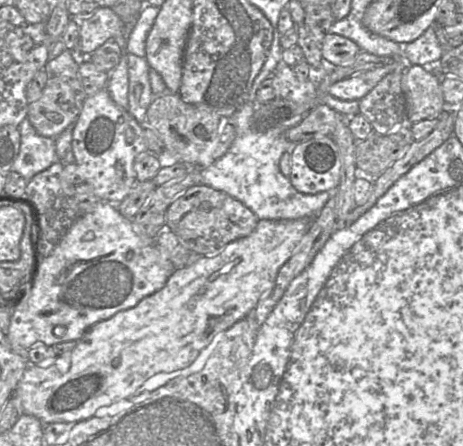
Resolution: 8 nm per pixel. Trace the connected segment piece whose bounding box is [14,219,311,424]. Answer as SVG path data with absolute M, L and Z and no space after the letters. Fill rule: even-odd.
M311 219L297 220L259 220L254 231L241 239L235 240L227 245L223 250L213 255L205 257L196 257L194 261L182 269L176 269L167 281L166 285L154 293L144 298L135 307L117 312L111 318L103 320L92 326L81 339L77 341L75 348L63 355L57 357L44 365L30 364L25 370L19 381L14 395L17 396L22 405L23 413L38 418L43 424L50 423L77 423L92 417L100 408L106 407L115 401L124 399L136 392L150 377L158 373L168 373L184 369L191 365L202 351L208 347L213 340L223 331L231 327L237 321L245 318L249 312L255 308L258 302L270 293L274 286L277 274L280 268L287 262L296 250L299 242L308 232L311 225Z

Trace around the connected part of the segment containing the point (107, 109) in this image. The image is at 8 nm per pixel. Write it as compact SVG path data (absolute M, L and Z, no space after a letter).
M106 88L86 98L83 108L74 124L71 151L75 158L75 164L82 172L85 184L91 186L94 193L103 202L119 204L128 196L136 184L134 161L139 154L147 152L143 131L144 128L141 124L127 110L118 106L113 101Z

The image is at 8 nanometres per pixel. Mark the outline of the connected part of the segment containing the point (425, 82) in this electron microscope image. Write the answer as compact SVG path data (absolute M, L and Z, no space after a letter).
M408 65L402 76L407 117L411 123L434 118L445 111L441 79L420 65Z

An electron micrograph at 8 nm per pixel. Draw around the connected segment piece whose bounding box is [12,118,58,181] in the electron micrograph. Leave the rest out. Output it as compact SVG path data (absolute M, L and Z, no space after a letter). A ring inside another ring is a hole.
M25 118L18 126L21 142L20 149L16 160L13 163L12 170L19 173L25 180L31 180L36 174L48 169L52 164L58 162L56 153L55 139L39 135L33 128L29 119ZM26 156L31 157L29 163L25 162Z

